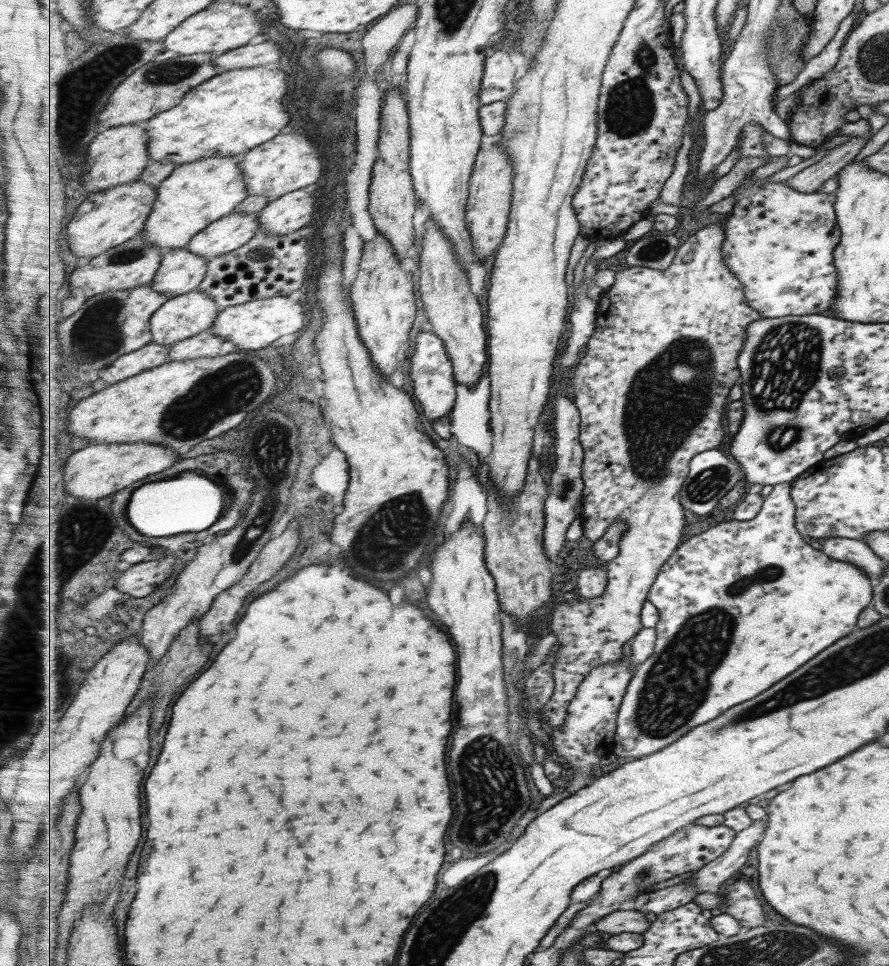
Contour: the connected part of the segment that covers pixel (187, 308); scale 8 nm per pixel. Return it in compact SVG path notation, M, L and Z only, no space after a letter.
M195 289L181 296L171 297L159 308L151 318L151 331L154 342L161 345L172 346L176 342L193 338L211 329L218 320L220 306L210 294Z

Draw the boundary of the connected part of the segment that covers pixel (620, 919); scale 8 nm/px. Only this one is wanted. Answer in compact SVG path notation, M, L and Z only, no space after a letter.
M631 909L627 911L618 910L606 917L601 917L592 928L601 931L606 936L622 932L641 933L643 935L651 924L651 919L648 918L647 914Z

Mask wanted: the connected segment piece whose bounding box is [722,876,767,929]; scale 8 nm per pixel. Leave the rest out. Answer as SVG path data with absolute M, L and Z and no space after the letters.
M738 880L728 885L723 891L726 908L723 912L739 919L739 923L747 928L757 928L767 924L767 916L759 898L755 896L753 886L747 880Z

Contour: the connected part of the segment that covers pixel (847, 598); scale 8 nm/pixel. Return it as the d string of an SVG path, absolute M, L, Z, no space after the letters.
M790 482L773 486L773 490L766 497L761 512L753 520L738 521L732 518L730 521L719 523L687 539L679 545L670 560L662 566L662 572L658 574L658 580L654 581L648 597L648 600L660 612L660 621L656 626L658 640L651 658L637 667L620 709L617 736L614 739L616 745L614 753L618 756L620 762L651 756L659 750L666 749L673 742L677 742L679 738L683 738L685 734L689 734L695 726L707 724L707 722L719 718L729 708L741 704L741 702L747 702L747 700L759 696L761 692L769 690L773 684L781 682L783 678L787 678L789 674L799 670L803 664L807 664L807 660L813 658L819 650L831 646L837 638L847 636L853 630L859 612L863 612L871 605L873 582L871 582L865 571L859 570L853 563L831 560L831 557L823 554L821 549L813 550L803 540L803 535L797 527L798 508L795 506L794 499L791 498L792 489L793 483Z

